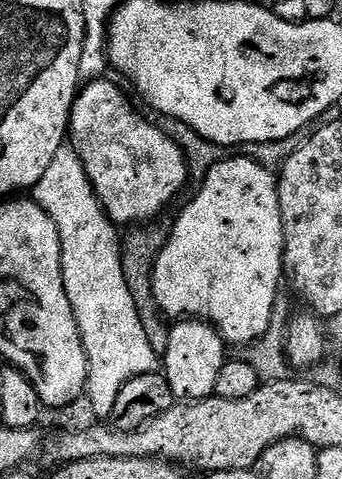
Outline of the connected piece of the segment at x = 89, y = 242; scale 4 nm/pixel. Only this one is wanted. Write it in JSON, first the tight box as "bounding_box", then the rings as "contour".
{"bounding_box":[31,145,159,420],"contour":[[[68,145],[59,149],[47,173],[43,173],[31,188],[31,198],[53,218],[59,229],[63,285],[87,353],[89,376],[85,382],[85,395],[90,409],[101,418],[98,420],[108,420],[111,409],[115,409],[119,389],[123,389],[131,377],[146,375],[159,367],[159,358],[151,349],[147,329],[123,277],[120,260],[122,236],[118,224],[112,223],[109,214],[101,208],[83,169],[83,161],[79,161]]]}

